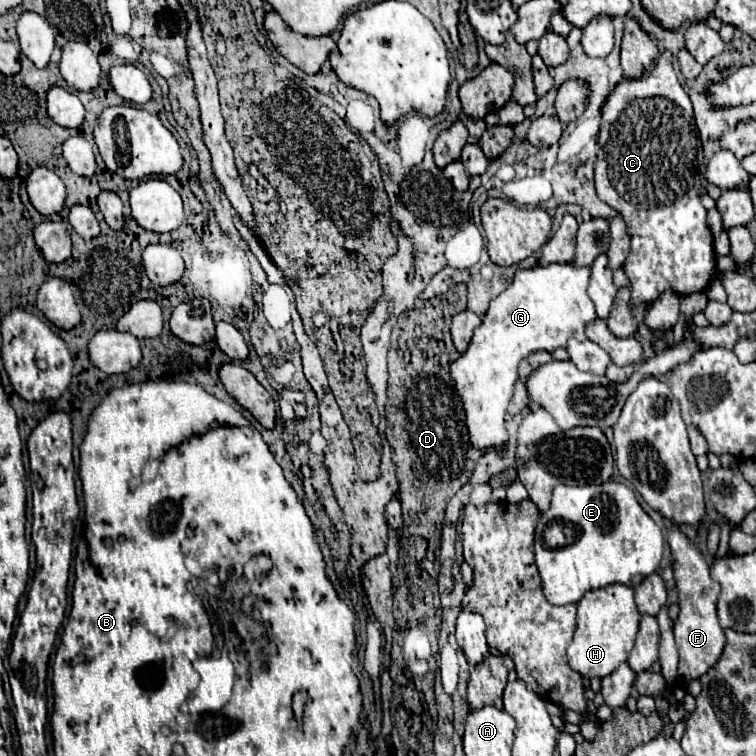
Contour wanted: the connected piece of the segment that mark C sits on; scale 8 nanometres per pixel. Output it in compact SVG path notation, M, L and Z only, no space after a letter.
M669 54L659 58L655 70L643 78L623 78L607 96L601 108L601 130L597 140L595 188L597 196L615 208L631 234L631 252L623 264L631 280L631 304L651 304L663 290L691 294L705 290L715 274L713 238L707 228L707 210L701 204L699 166L703 164L703 148L693 118L693 106L681 88Z

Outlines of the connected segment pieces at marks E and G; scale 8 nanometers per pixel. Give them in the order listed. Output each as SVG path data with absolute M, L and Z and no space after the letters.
M605 482L595 486L557 486L547 512L535 528L535 566L541 578L541 590L549 604L575 604L589 590L599 590L611 584L639 586L643 578L651 576L663 556L663 534L659 526L639 506L635 492L621 482Z
M571 264L535 266L517 270L513 282L491 300L489 310L465 354L451 362L451 380L455 392L465 406L465 424L473 448L487 452L497 450L505 456L505 412L517 380L519 362L537 350L555 350L567 346L567 338L585 338L585 324L597 318L593 300L587 294L591 268Z

